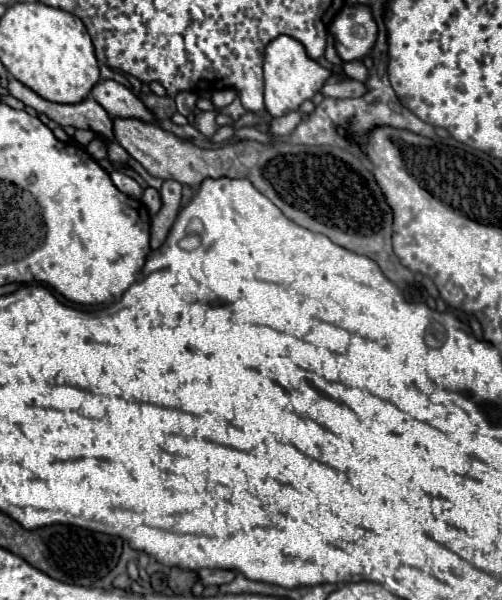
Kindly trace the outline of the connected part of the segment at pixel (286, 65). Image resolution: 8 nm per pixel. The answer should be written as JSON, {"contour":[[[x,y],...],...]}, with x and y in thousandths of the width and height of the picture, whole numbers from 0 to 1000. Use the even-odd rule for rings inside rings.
{"contour":[[[560,58],[532,75],[524,118],[528,118],[528,178],[540,195],[560,195],[572,185],[592,185],[596,175],[620,165],[659,128],[655,115],[643,115],[639,108],[631,108],[631,102],[620,102],[604,75],[596,75],[596,68],[572,58]]]}

